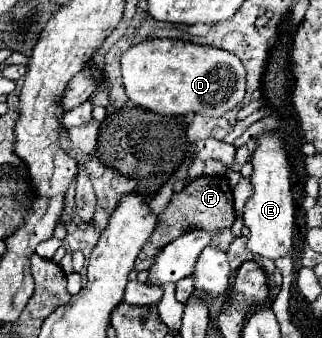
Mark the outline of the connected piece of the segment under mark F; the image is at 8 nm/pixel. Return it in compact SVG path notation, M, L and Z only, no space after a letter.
M203 176L203 178L197 178L197 180L189 182L183 192L173 194L169 206L159 214L155 232L151 234L151 238L145 244L145 248L139 252L139 258L141 260L153 258L159 248L167 246L169 242L173 242L181 234L185 234L189 230L195 230L195 228L209 230L213 234L211 246L217 246L221 250L227 250L229 244L235 240L235 236L231 232L234 220L233 194L231 194L231 186L229 186L227 178L225 176Z

